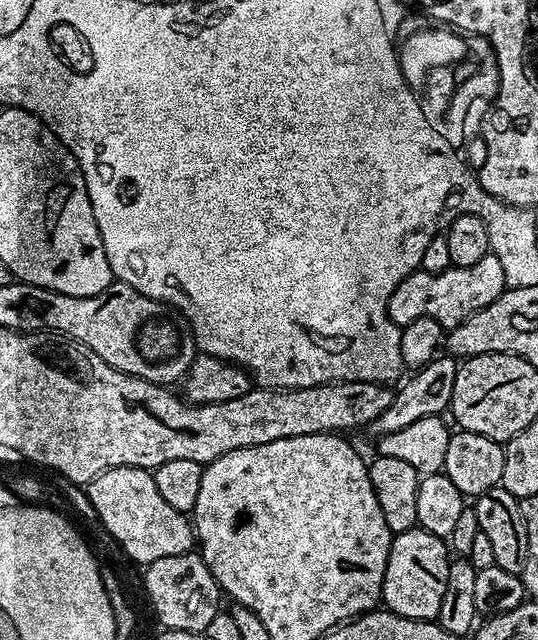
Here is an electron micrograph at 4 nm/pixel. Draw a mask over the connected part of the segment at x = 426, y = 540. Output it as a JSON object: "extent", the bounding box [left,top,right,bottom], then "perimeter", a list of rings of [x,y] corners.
{"extent":[382,527,451,621],"perimeter":[[[420,527],[394,534],[389,563],[385,567],[382,604],[390,612],[414,621],[435,621],[441,611],[441,598],[445,596],[451,562],[449,545],[444,538]]]}

